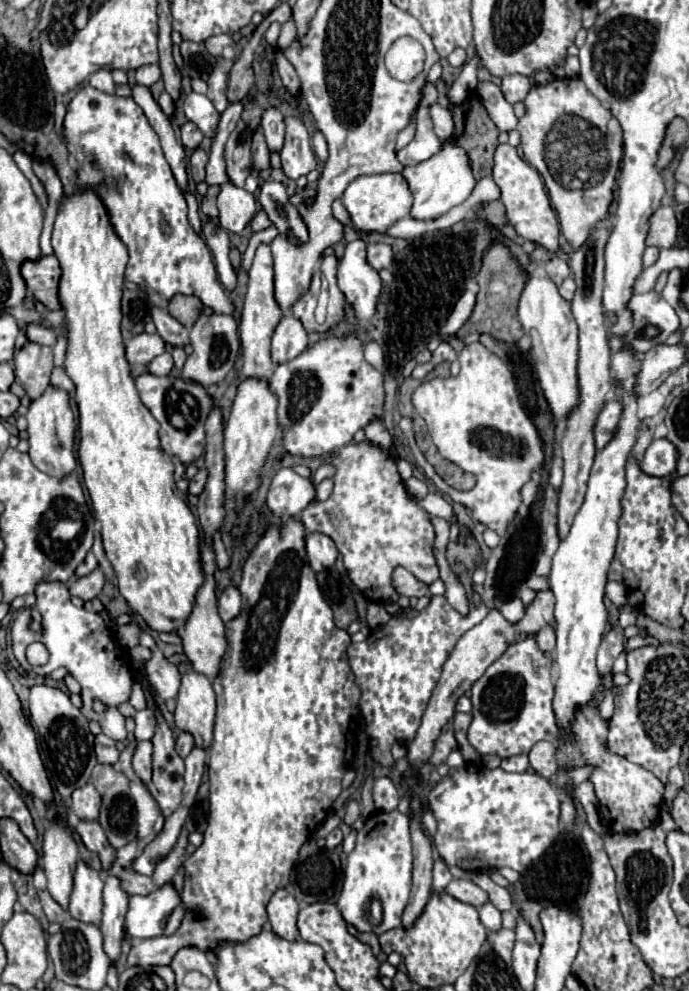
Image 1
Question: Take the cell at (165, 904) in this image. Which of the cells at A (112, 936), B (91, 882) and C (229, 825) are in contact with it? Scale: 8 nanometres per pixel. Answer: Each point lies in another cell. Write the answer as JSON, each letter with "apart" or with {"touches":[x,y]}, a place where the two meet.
{"A":{"touches":[124,917]},"B":"apart","C":{"touches":[148,937]}}

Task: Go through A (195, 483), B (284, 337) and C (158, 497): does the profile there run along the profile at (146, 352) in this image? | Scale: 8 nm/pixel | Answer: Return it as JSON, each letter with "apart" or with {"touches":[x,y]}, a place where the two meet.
{"A":"apart","B":"apart","C":{"touches":[126,356]}}

